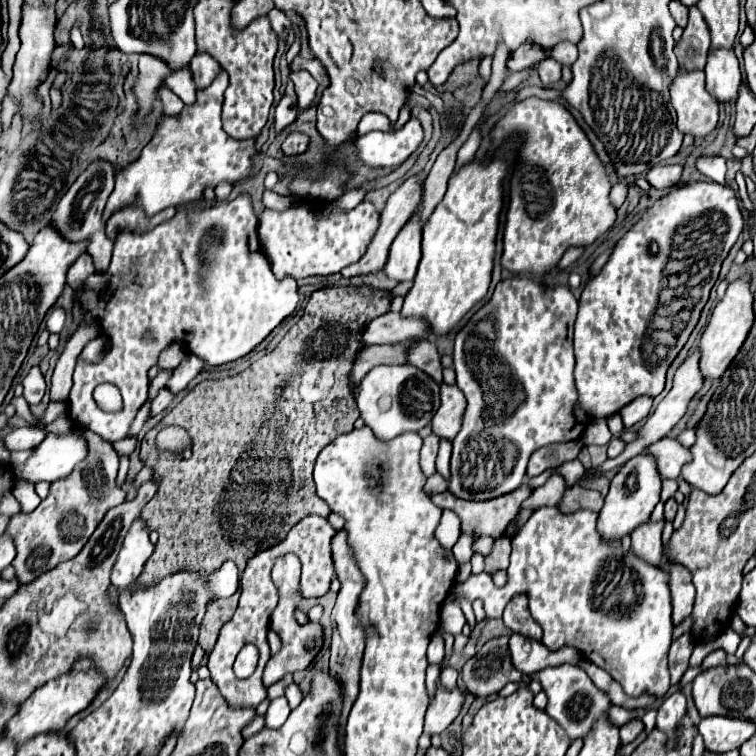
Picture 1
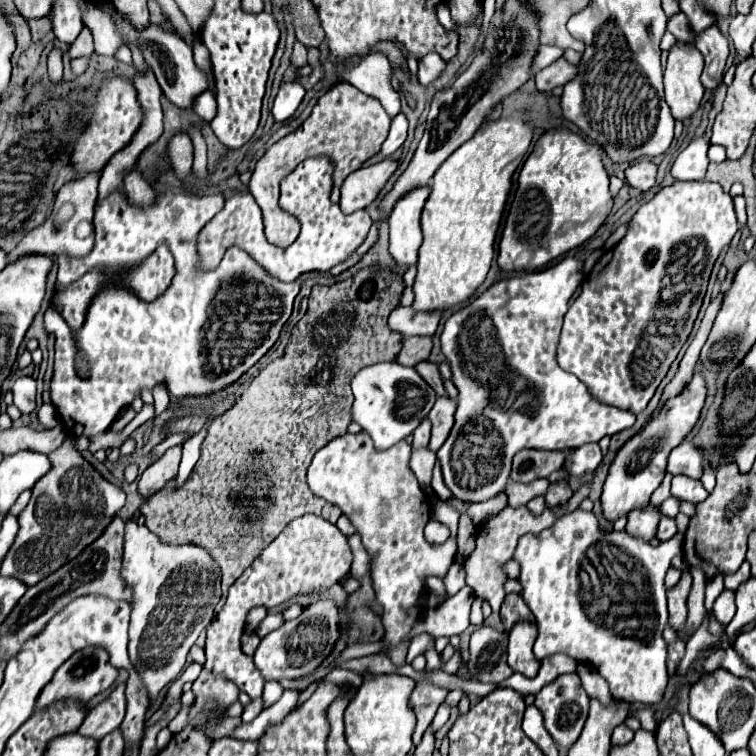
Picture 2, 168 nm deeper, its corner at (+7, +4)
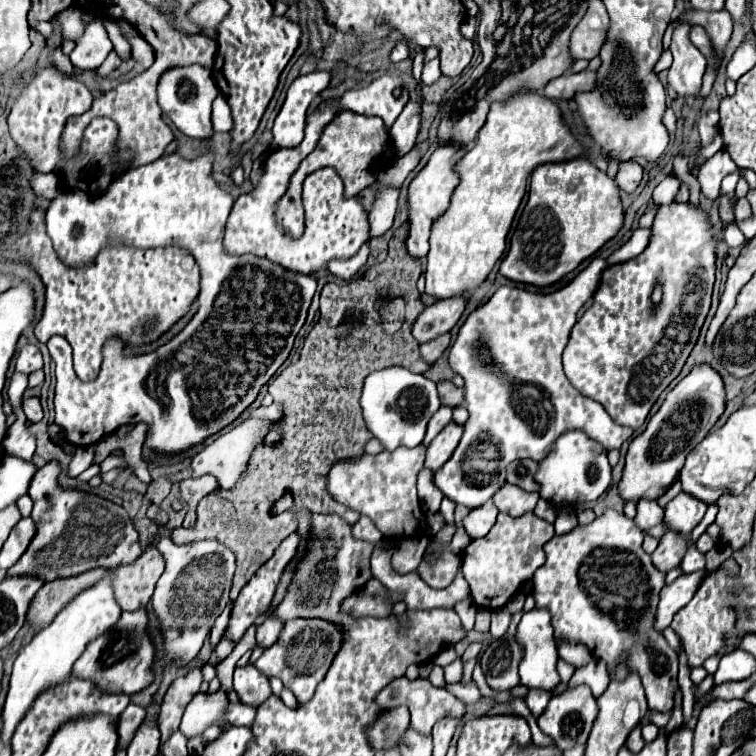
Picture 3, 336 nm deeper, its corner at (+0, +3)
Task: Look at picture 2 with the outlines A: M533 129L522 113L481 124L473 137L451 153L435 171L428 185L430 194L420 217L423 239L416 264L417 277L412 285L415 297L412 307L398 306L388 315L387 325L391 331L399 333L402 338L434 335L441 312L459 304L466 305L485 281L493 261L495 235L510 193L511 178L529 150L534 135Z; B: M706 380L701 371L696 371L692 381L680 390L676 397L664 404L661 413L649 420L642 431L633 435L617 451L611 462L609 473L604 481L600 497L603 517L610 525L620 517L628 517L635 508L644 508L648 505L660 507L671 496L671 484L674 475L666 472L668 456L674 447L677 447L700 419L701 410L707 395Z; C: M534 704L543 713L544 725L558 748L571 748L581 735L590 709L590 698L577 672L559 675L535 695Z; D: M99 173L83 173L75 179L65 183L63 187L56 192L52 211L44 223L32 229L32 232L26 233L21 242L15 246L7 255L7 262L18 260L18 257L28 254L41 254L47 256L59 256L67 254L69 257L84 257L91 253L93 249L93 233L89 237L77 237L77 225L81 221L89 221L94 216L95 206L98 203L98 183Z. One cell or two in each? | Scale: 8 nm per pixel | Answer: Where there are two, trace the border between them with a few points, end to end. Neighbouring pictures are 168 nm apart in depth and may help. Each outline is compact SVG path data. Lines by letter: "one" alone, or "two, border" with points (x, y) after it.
A: two, border (411, 308), (415, 311), (440, 312)
B: two, border (666, 472), (663, 475), (662, 481), (652, 492), (649, 499), (650, 503)
C: one
D: one

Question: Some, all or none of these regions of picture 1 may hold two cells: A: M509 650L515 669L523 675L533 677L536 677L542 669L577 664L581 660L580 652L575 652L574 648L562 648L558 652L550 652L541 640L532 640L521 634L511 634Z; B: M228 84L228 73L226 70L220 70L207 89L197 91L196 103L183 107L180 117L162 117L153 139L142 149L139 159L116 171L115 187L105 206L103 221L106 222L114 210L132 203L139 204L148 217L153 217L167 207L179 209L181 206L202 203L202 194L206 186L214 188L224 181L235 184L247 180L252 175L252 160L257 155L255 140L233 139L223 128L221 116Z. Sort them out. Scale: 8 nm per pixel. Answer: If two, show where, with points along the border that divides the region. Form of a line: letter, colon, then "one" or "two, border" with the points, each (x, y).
A: one
B: one

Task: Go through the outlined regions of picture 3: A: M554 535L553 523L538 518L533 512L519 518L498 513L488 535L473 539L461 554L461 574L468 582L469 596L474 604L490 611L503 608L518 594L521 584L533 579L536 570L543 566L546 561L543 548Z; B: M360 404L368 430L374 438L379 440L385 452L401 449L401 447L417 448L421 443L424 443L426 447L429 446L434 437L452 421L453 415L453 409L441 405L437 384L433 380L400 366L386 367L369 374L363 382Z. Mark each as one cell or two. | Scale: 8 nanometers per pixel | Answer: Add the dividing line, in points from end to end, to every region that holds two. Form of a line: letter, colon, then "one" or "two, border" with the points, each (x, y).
A: one
B: two, border (441, 405), (427, 421), (423, 442)

